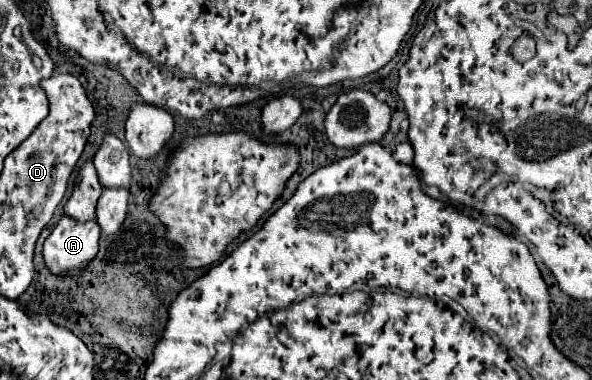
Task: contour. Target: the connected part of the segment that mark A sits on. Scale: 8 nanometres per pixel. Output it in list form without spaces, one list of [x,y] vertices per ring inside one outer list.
[[[61,217],[57,227],[43,243],[43,263],[55,275],[81,273],[97,255],[101,229],[97,221],[73,221],[71,217]]]

